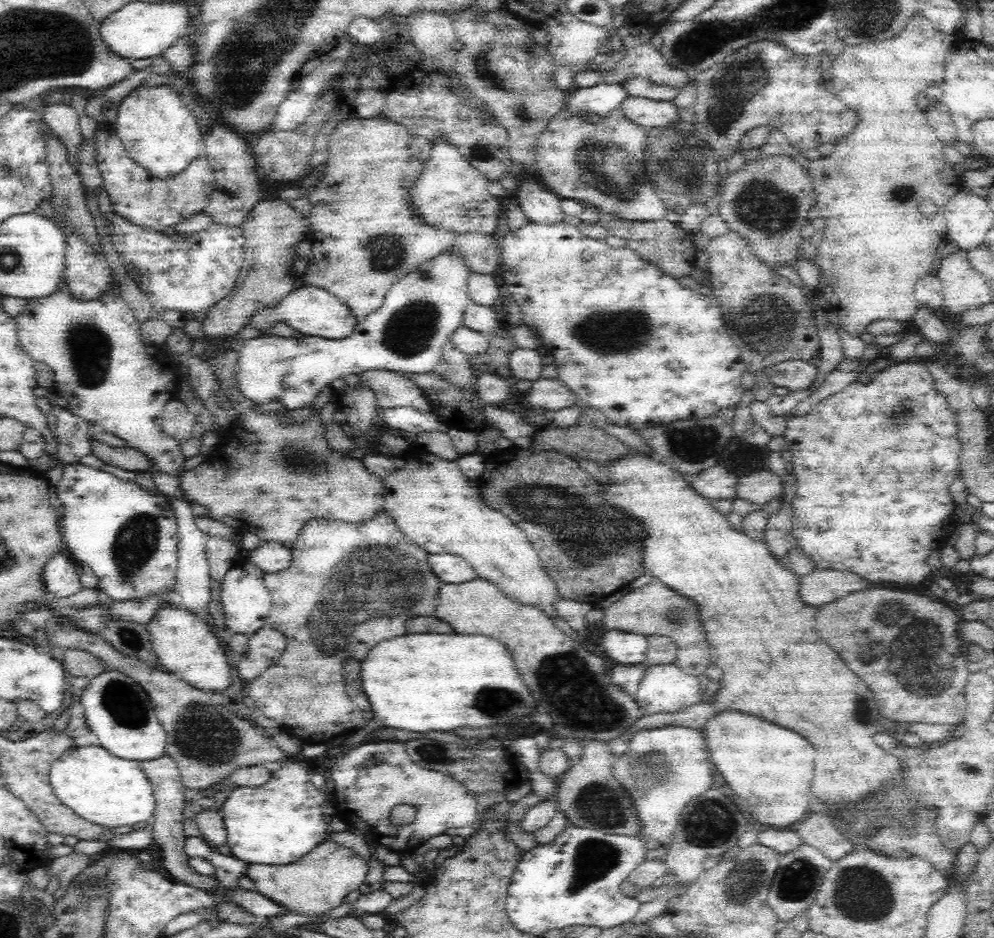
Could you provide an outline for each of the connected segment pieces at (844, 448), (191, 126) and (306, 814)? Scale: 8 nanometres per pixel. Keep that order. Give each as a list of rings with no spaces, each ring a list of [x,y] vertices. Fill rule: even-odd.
[[[896,364],[876,372],[870,383],[855,381],[842,391],[830,395],[815,404],[804,416],[790,414],[786,419],[786,430],[783,432],[787,450],[791,452],[793,466],[792,479],[797,487],[796,497],[791,502],[793,510],[792,537],[796,546],[802,549],[812,561],[815,569],[834,569],[854,572],[862,575],[870,583],[896,583],[900,585],[919,585],[932,569],[926,562],[933,551],[940,551],[957,529],[954,501],[950,496],[950,485],[959,474],[959,458],[962,443],[958,438],[959,424],[955,419],[953,408],[948,399],[934,387],[934,379],[922,366]]]
[[[169,86],[139,87],[126,94],[112,126],[124,143],[128,156],[151,176],[164,180],[178,176],[190,161],[205,154],[204,136],[192,113],[180,94]]]
[[[303,744],[301,751],[294,760],[283,760],[281,762],[280,770],[271,773],[270,780],[267,780],[264,784],[258,785],[257,787],[251,786],[241,786],[236,787],[233,790],[229,791],[229,795],[227,799],[223,802],[223,807],[221,808],[220,812],[223,817],[223,823],[227,832],[227,845],[230,848],[230,852],[232,852],[232,857],[236,857],[237,859],[243,860],[244,862],[248,862],[249,864],[271,864],[271,865],[283,865],[283,864],[290,864],[294,861],[300,860],[303,856],[306,856],[306,853],[309,853],[313,848],[316,848],[318,844],[322,841],[330,839],[330,827],[329,824],[324,822],[324,816],[328,814],[336,814],[335,811],[335,804],[331,799],[326,799],[324,795],[324,791],[317,787],[314,787],[312,781],[310,781],[310,770],[304,766],[304,758],[316,758],[317,760],[321,758],[321,756],[326,752],[328,744]]]

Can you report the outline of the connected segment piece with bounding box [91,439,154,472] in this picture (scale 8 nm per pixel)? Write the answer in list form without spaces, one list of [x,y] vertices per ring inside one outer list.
[[[95,439],[91,444],[93,444],[91,446],[91,454],[97,456],[106,464],[118,466],[124,470],[140,472],[146,472],[154,465],[154,462],[143,452],[128,446],[113,447]]]

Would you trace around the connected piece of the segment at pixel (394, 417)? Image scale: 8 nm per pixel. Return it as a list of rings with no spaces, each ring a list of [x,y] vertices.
[[[398,406],[398,408],[385,408],[382,410],[382,418],[392,429],[407,432],[411,436],[418,433],[439,431],[447,434],[449,429],[436,415],[436,413],[418,412],[410,406]]]

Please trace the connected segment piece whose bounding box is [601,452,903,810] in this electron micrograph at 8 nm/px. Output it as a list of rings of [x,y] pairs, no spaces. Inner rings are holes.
[[[632,452],[604,465],[612,482],[602,485],[603,500],[610,506],[616,506],[630,518],[638,520],[646,532],[642,546],[643,570],[664,587],[696,602],[699,608],[699,621],[705,630],[710,649],[711,665],[718,666],[722,670],[720,679],[722,684],[714,697],[707,698],[703,704],[683,708],[674,714],[642,715],[621,738],[627,742],[641,730],[671,726],[701,730],[711,716],[726,709],[738,708],[740,712],[750,712],[752,716],[774,720],[774,724],[786,724],[786,728],[802,732],[802,736],[806,736],[806,740],[814,744],[816,768],[814,768],[812,794],[818,796],[826,806],[844,804],[836,810],[848,810],[852,805],[869,797],[870,792],[876,792],[880,786],[884,786],[885,789],[901,785],[903,774],[900,759],[886,750],[880,750],[876,740],[872,740],[872,736],[878,732],[876,728],[880,718],[874,694],[868,690],[866,684],[862,684],[862,680],[858,680],[854,672],[846,668],[840,656],[818,638],[814,630],[814,616],[818,610],[806,606],[798,596],[801,577],[792,572],[788,566],[781,565],[770,553],[764,541],[754,541],[739,529],[731,527],[727,516],[714,510],[708,499],[694,491],[694,487],[684,479],[684,475],[678,473],[666,461],[660,461],[644,453]]]

